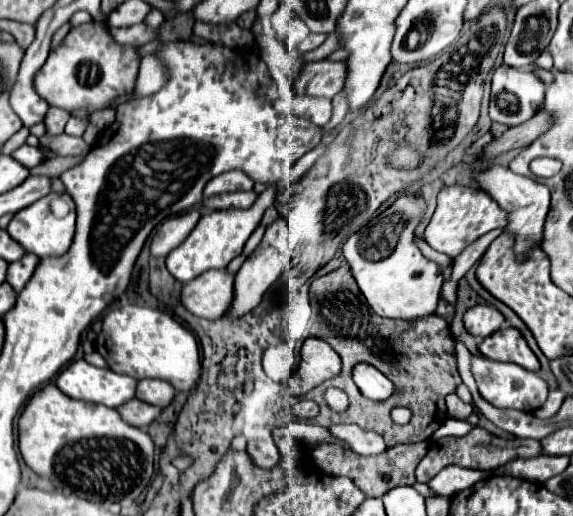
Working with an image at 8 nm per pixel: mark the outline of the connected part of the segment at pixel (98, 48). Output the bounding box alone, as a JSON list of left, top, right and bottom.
[35,23,139,113]

